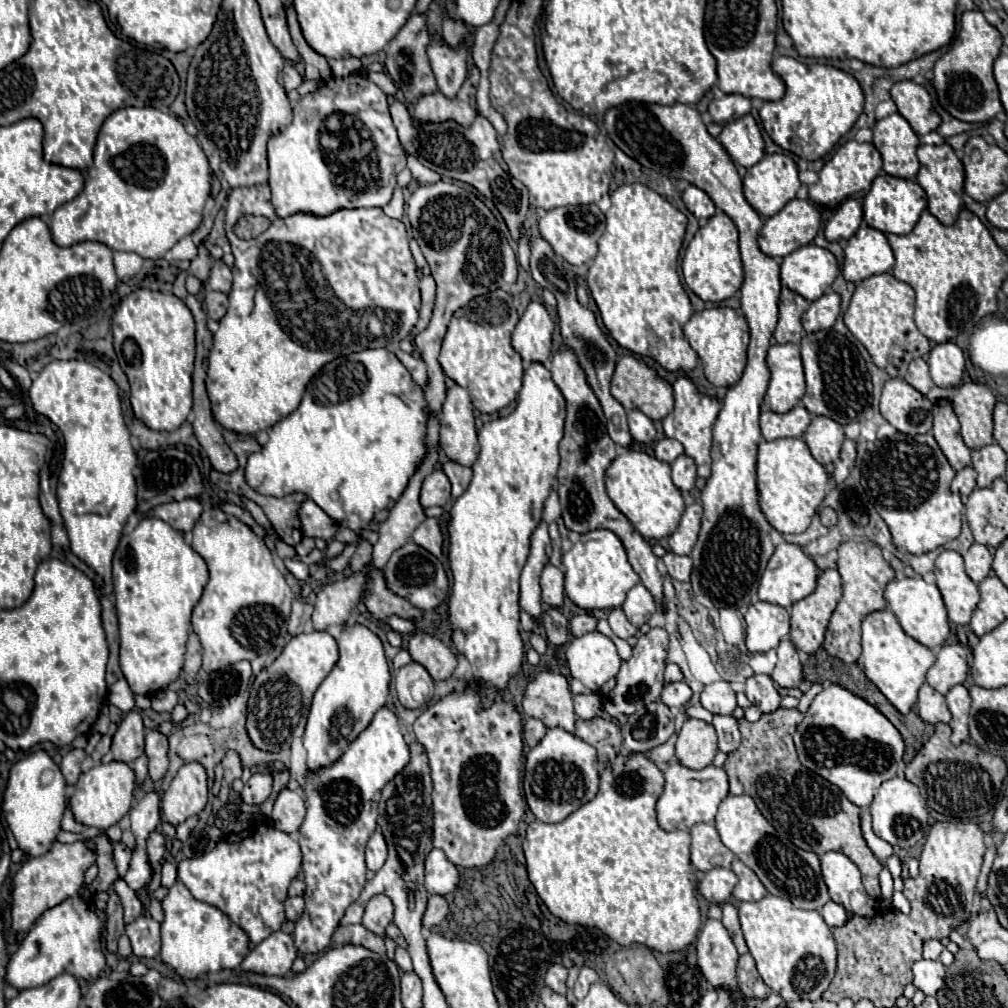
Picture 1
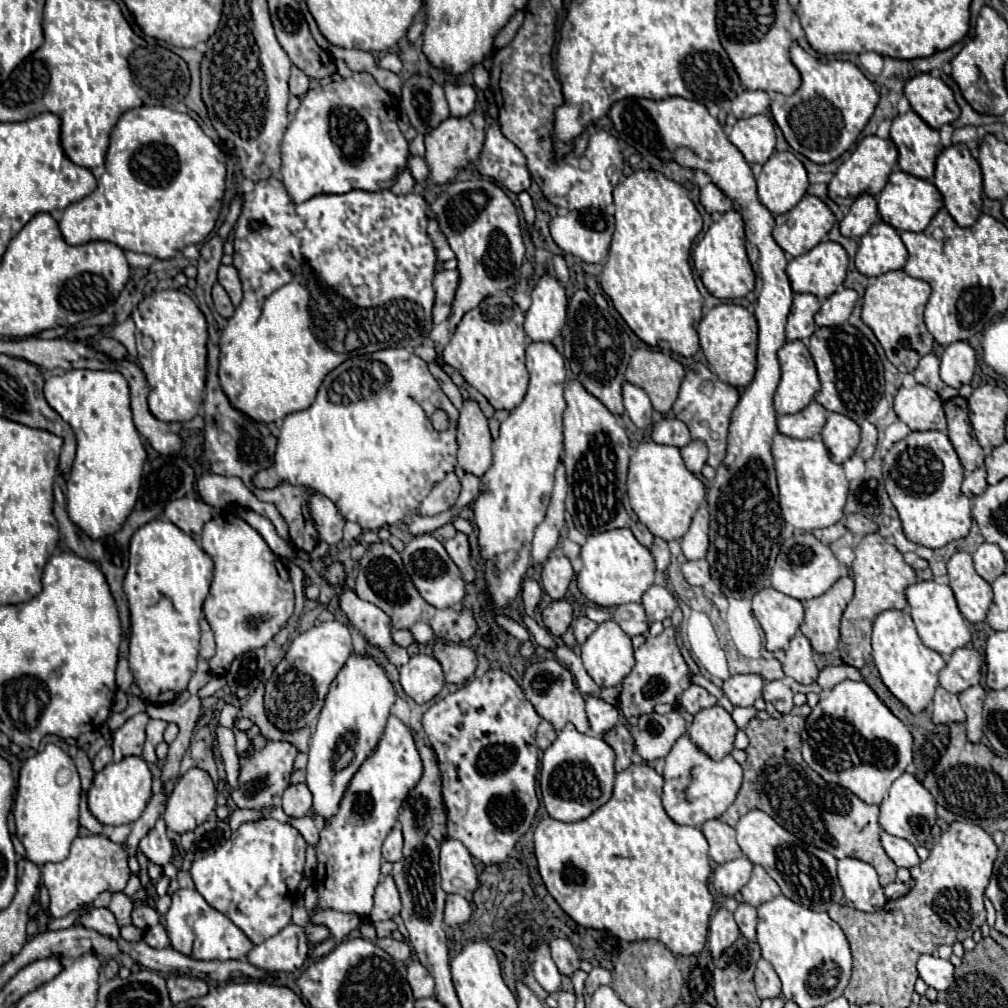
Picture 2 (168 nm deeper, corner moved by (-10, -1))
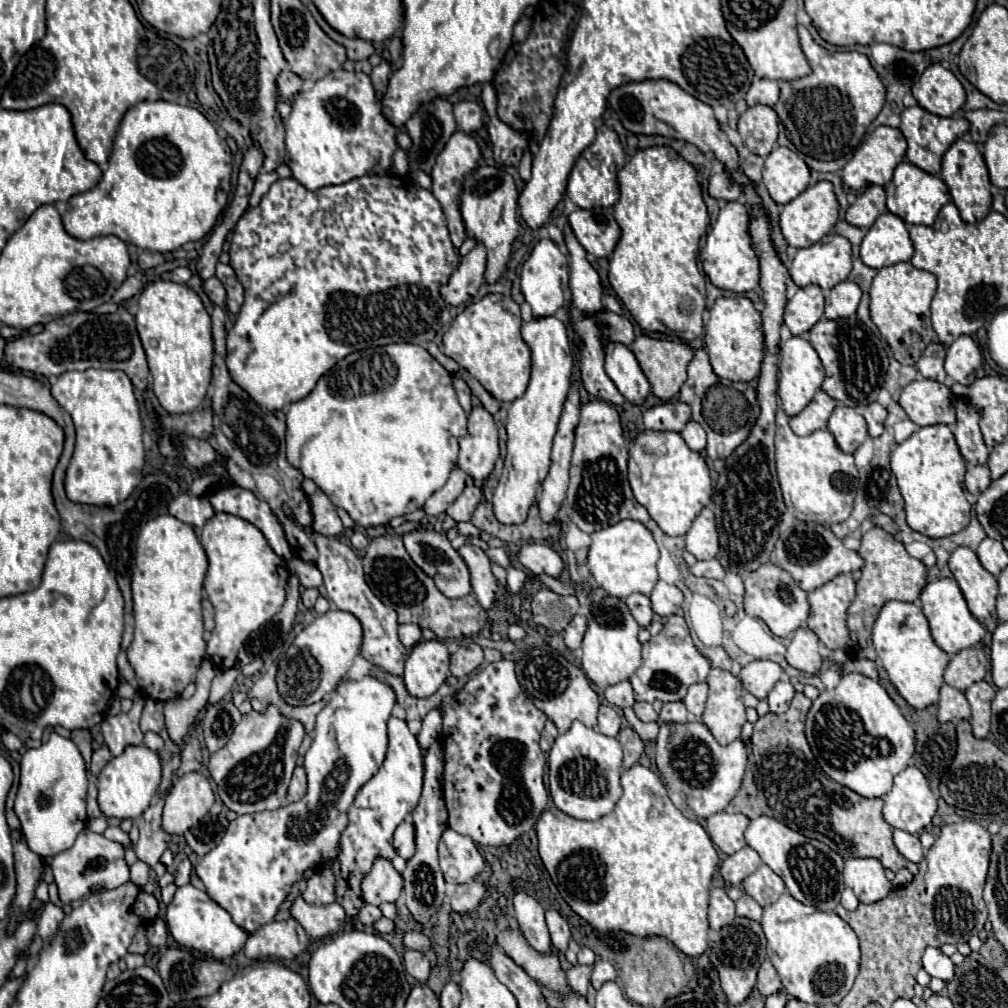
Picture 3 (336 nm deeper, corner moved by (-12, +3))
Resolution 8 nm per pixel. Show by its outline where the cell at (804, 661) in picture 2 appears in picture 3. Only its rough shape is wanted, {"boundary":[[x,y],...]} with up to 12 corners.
{"boundary":[[808,626],[794,632],[786,660],[808,674],[822,668],[818,636]]}

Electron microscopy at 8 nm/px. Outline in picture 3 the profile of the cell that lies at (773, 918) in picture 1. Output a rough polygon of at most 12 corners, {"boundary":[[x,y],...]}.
{"boundary":[[786,892],[764,908],[788,994],[838,1004],[858,976],[856,932]]}

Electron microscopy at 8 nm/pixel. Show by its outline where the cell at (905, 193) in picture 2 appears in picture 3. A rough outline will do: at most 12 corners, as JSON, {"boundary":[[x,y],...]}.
{"boundary":[[900,162],[886,206],[906,224],[932,226],[950,202],[942,178]]}

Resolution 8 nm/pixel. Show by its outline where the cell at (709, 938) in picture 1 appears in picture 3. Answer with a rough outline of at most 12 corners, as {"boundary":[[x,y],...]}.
{"boundary":[[724,888],[710,890],[708,920],[722,928],[734,920],[734,902]]}

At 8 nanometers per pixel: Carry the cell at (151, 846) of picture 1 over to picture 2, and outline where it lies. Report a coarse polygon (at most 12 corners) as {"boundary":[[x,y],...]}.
{"boundary":[[164,820],[140,840],[140,850],[158,866],[172,858]]}

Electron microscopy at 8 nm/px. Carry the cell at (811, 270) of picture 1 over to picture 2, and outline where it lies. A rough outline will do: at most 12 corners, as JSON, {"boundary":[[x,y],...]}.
{"boundary":[[824,240],[788,262],[794,292],[832,296],[848,254]]}

